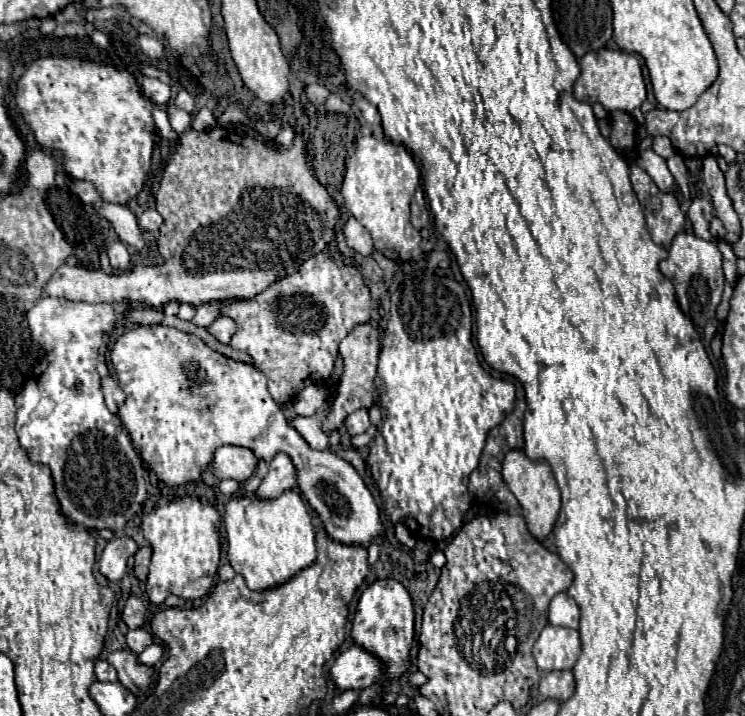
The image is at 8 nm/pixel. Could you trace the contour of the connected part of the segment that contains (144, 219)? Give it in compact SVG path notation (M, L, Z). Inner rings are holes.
M146 208L146 210L142 212L142 216L140 216L138 224L140 224L140 228L142 228L142 230L160 228L160 224L162 224L162 216L160 216L160 212L158 212L156 208Z

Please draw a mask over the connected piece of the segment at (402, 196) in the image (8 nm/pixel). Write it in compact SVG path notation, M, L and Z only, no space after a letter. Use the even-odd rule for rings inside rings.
M362 136L356 140L356 152L346 162L342 196L350 214L370 232L374 250L396 262L422 258L420 232L410 224L410 200L418 182L420 170L403 145L376 140L374 136Z

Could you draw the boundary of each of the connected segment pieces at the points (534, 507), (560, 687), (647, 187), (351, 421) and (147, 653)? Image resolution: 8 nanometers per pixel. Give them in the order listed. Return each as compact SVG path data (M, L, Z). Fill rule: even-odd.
M510 450L504 458L502 478L508 484L508 488L512 490L512 494L518 498L530 534L536 540L544 540L552 532L554 522L560 512L560 490L558 490L558 484L552 476L550 466L546 464L546 460L530 460L524 454L524 450Z
M564 670L564 672L548 672L542 680L540 680L540 696L542 698L556 698L556 700L568 700L574 692L576 684L574 684L574 674L572 670Z
M636 164L630 166L630 180L642 204L642 212L646 216L646 226L652 240L662 248L670 248L670 242L674 240L674 236L684 232L686 224L686 216L682 214L676 196L660 192L648 172Z
M360 408L352 414L348 414L346 418L346 428L348 428L348 434L350 436L356 436L356 434L364 434L366 428L370 426L370 420L368 420L368 410L366 408Z
M154 642L154 644L150 644L150 646L140 654L140 662L142 662L142 664L148 664L148 666L154 666L154 664L160 662L162 654L164 654L164 646L162 646L160 642Z

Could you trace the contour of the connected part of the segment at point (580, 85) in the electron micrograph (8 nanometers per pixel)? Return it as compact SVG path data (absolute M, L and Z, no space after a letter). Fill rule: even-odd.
M600 48L596 52L588 52L578 60L580 76L574 82L574 98L588 104L602 104L608 112L612 110L626 110L632 112L640 108L646 100L646 84L642 76L642 68L636 56L622 52L622 50L608 50Z

